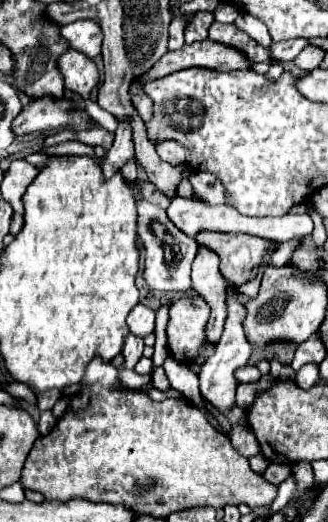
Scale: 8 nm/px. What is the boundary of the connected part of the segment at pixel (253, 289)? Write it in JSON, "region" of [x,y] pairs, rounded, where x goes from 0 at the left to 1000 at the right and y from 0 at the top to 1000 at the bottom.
{"region":[[[802,508],[790,511],[790,519],[784,525],[784,531],[777,534],[768,534],[765,538],[756,538],[744,546],[723,546],[723,557],[735,563],[747,563],[753,567],[762,567],[768,571],[784,569],[793,554],[796,534],[802,529]]]}

